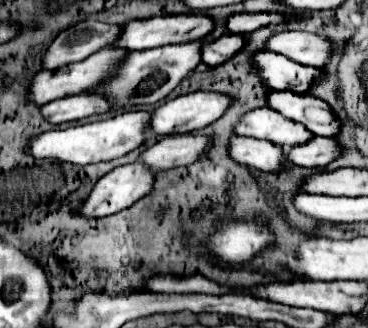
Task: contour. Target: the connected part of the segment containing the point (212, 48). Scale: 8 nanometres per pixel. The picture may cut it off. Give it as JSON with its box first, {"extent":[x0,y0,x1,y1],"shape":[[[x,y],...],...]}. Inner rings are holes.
{"extent":[201,34,245,66],"shape":[[[225,34],[215,42],[205,42],[201,48],[201,62],[207,66],[219,66],[227,58],[231,58],[245,44],[245,36]]]}

